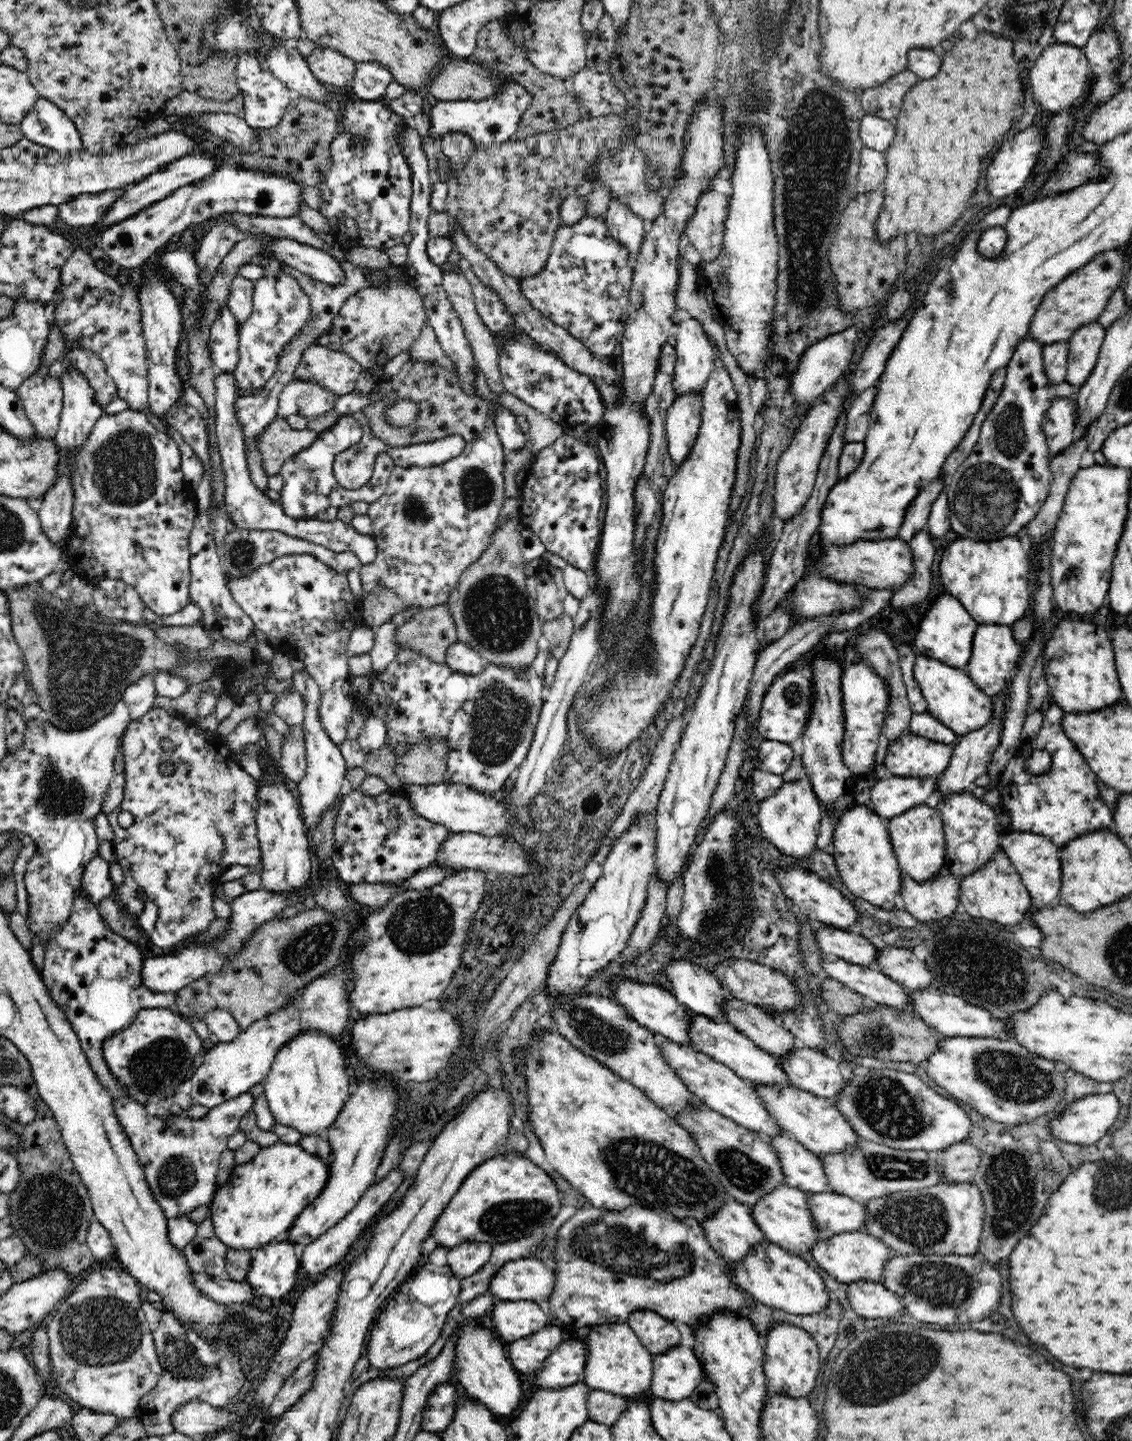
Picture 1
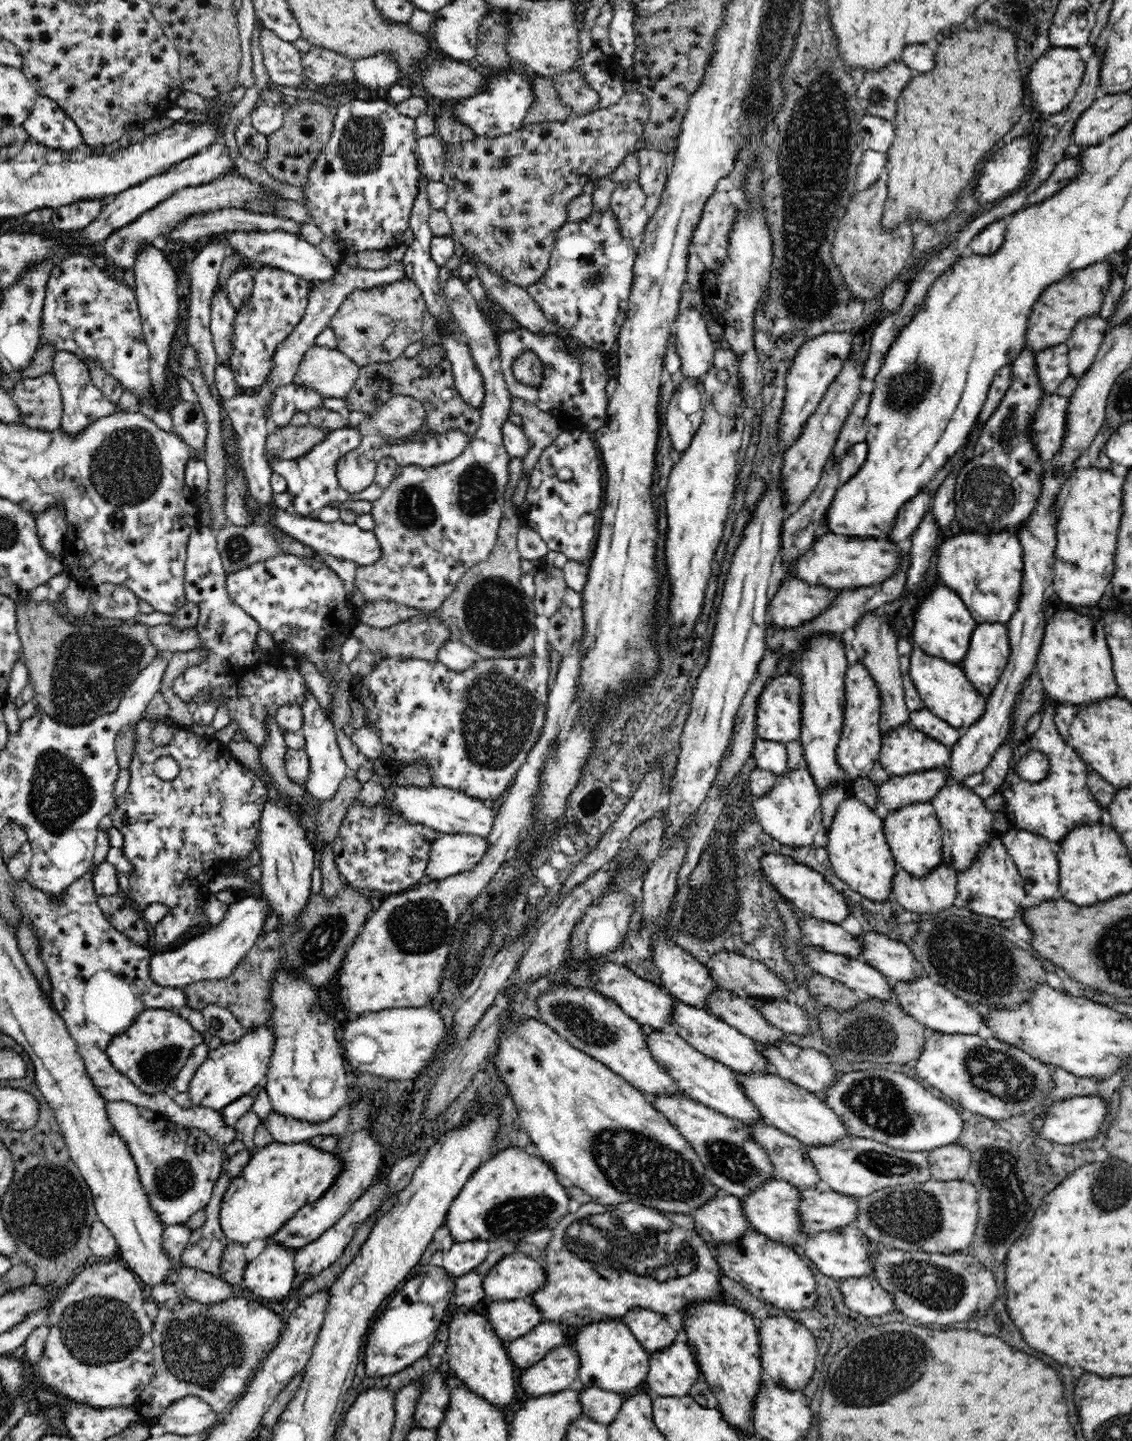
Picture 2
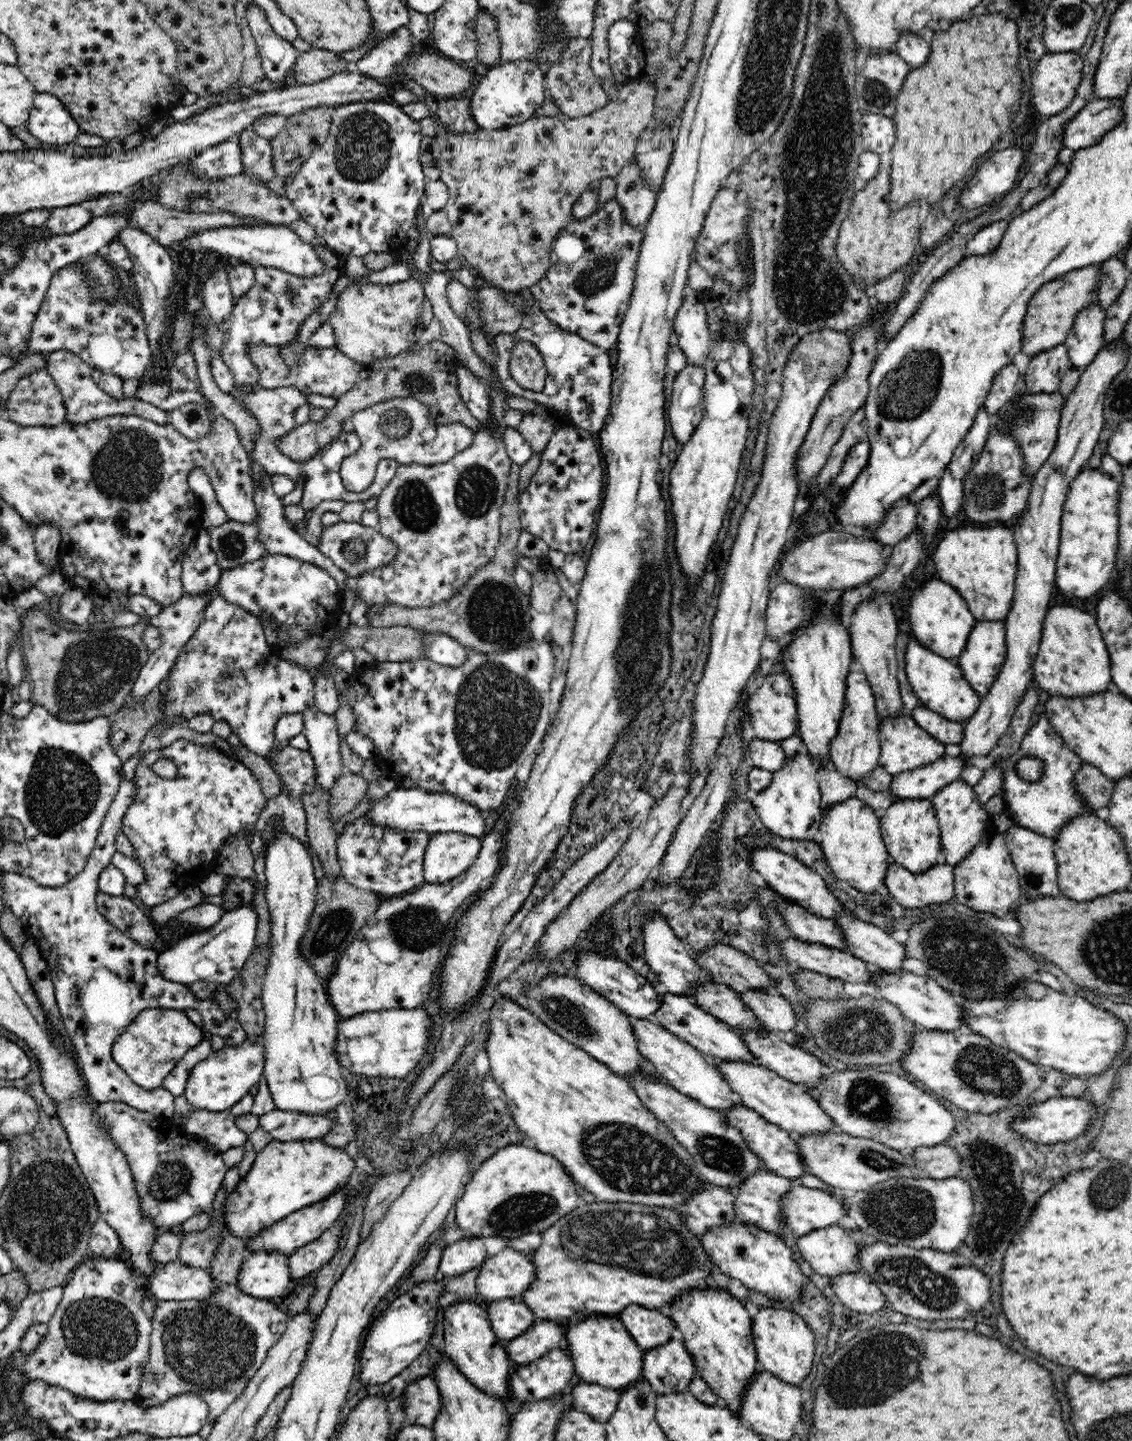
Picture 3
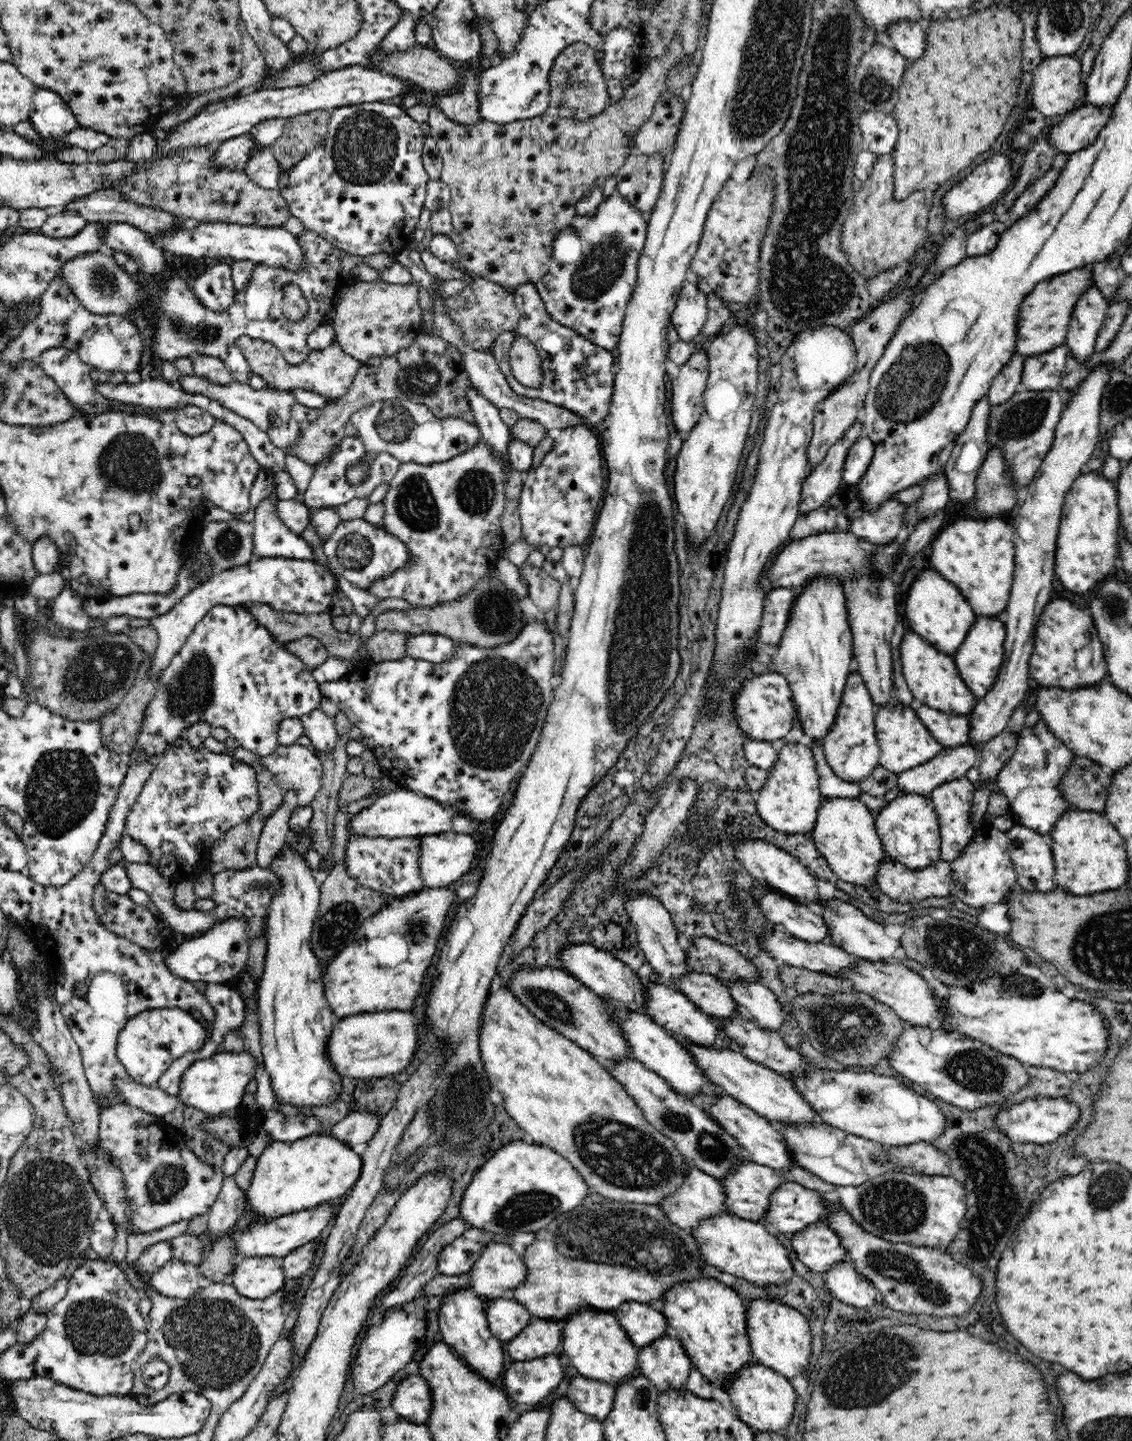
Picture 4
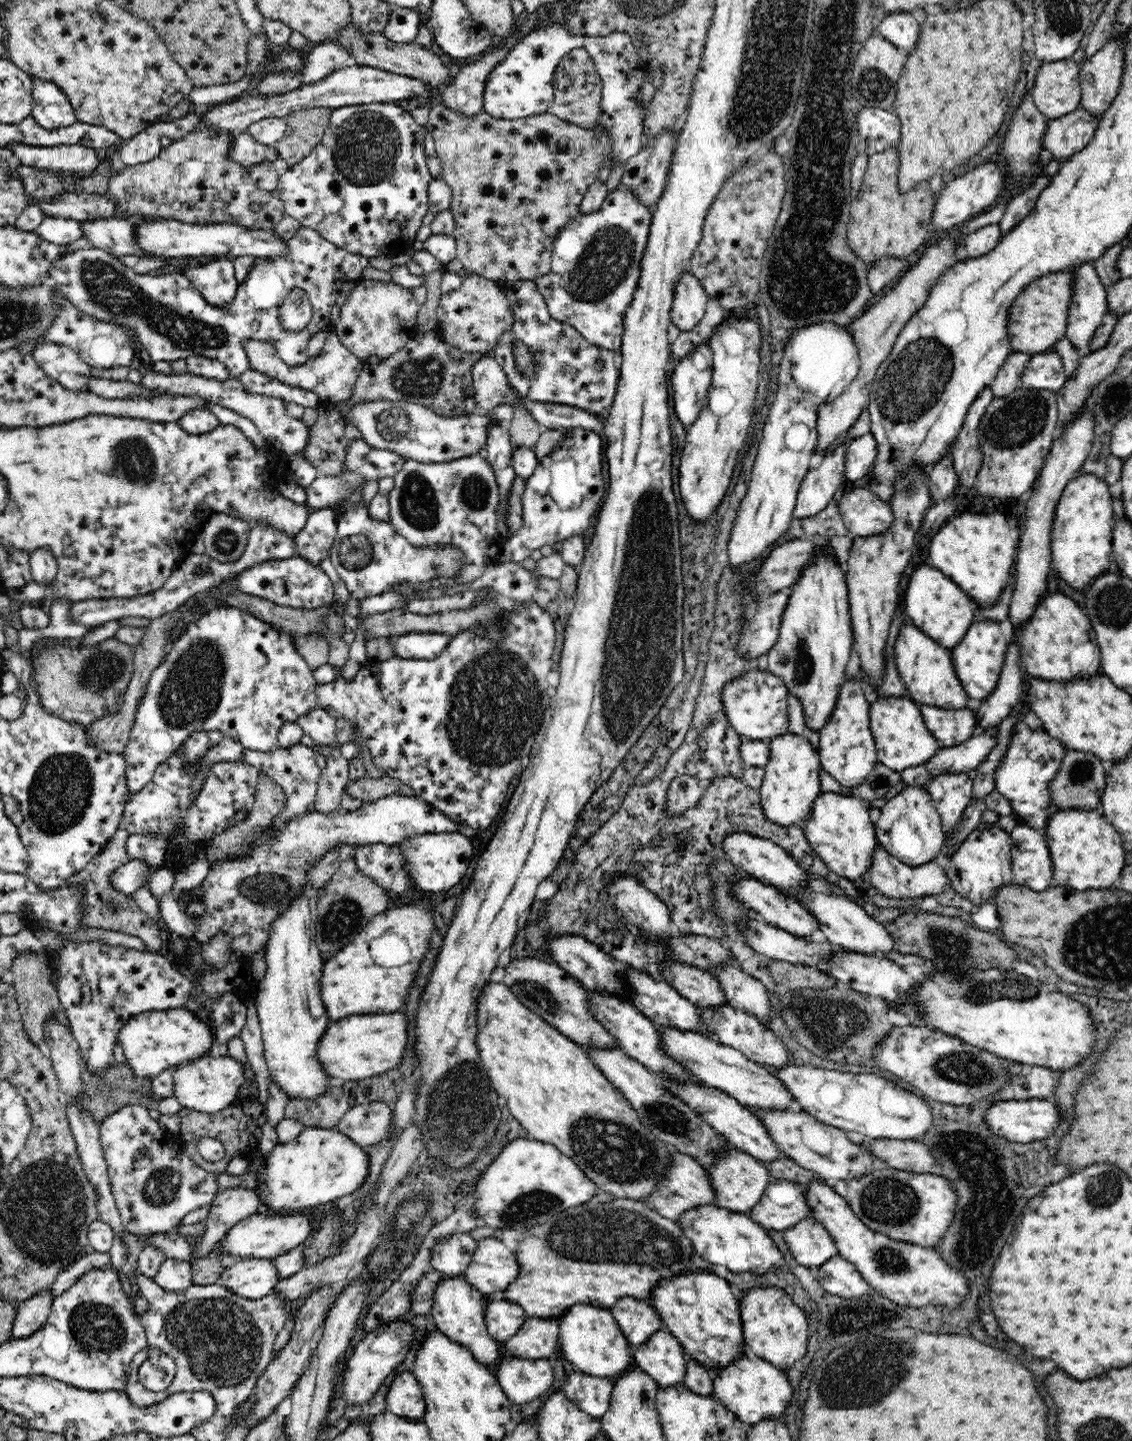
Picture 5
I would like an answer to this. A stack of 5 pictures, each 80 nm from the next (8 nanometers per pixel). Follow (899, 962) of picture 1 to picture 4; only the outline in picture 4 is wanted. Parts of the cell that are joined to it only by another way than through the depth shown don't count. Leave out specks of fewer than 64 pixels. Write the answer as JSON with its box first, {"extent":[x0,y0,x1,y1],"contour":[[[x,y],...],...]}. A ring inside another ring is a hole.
{"extent":[820,898,902,963],"contour":[[[833,898],[823,901],[820,905],[823,912],[822,918],[828,925],[829,942],[832,945],[839,946],[855,957],[872,962],[892,963],[897,956],[902,954],[899,940],[888,937],[884,931],[884,926],[878,923],[878,920],[876,922],[870,920],[870,916],[862,914],[862,911],[850,905],[850,903]]]}

